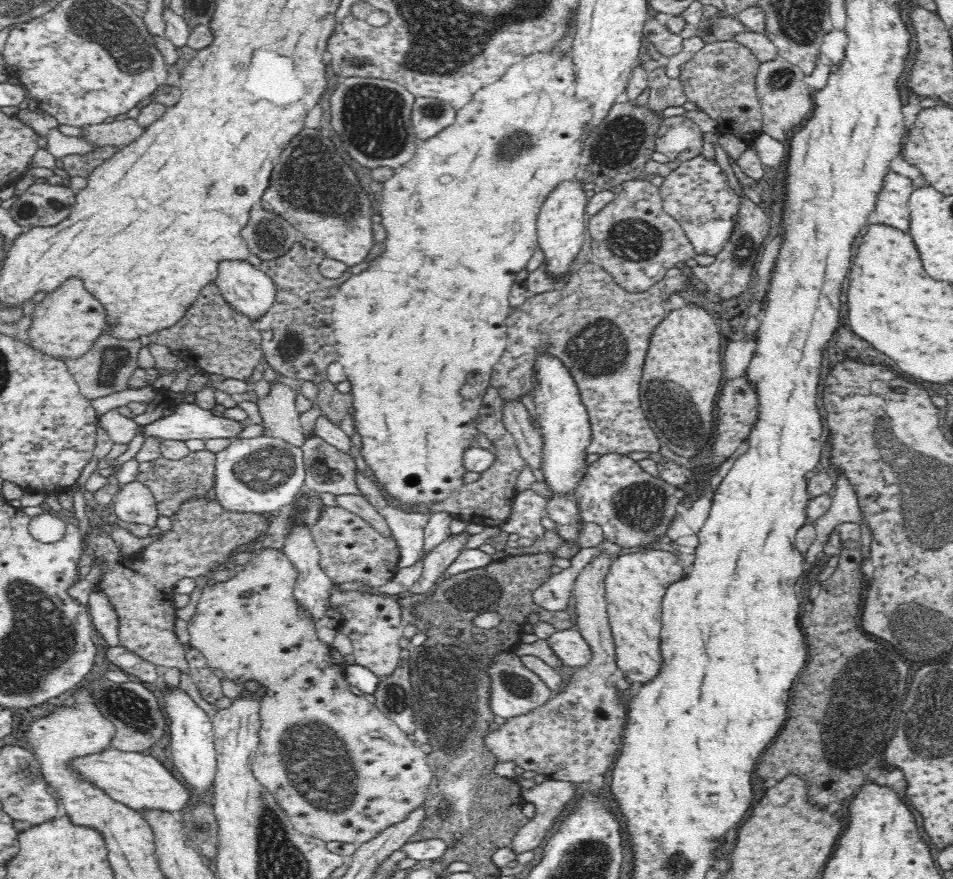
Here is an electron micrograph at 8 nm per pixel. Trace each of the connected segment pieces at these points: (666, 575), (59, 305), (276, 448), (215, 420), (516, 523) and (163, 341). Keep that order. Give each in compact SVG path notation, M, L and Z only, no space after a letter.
M644 549L643 552L622 554L613 560L605 585L606 613L611 634L615 642L615 655L618 670L631 682L648 682L652 680L662 664L660 655L660 636L662 629L662 605L667 589L682 579L682 568L676 564L676 557L672 552L661 549Z
M72 276L35 304L28 324L28 346L49 358L68 362L90 352L96 339L104 334L106 328L107 312L103 304L86 290L79 278Z
M260 435L256 438L234 439L215 454L214 488L216 503L224 511L265 512L280 510L293 504L304 489L305 470L302 449L288 441Z
M180 403L169 416L162 416L152 423L138 426L136 435L162 440L206 441L210 438L238 436L245 423L216 416L196 403Z
M532 489L515 495L508 518L502 522L499 530L508 534L518 534L522 538L533 540L542 538L544 527L540 524L544 512L545 498Z
M214 281L202 287L178 322L168 328L158 328L156 332L148 334L148 338L152 343L167 346L180 358L196 357L196 364L204 372L238 380L248 378L263 356L259 330L250 317L238 312L225 301Z

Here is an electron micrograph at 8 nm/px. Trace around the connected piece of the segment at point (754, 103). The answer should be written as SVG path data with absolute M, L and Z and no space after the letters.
M716 40L705 44L692 58L689 58L680 66L680 75L677 80L682 84L687 102L700 107L702 113L706 113L718 123L717 134L731 134L751 146L753 139L760 134L760 122L756 114L760 114L760 104L756 95L755 78L758 73L760 61L754 53L736 40Z

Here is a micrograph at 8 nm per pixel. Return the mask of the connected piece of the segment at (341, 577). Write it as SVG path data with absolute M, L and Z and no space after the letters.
M323 505L318 520L311 525L311 533L320 550L320 567L332 584L362 583L376 590L386 585L398 572L400 547L394 538L378 532L361 516L341 506Z

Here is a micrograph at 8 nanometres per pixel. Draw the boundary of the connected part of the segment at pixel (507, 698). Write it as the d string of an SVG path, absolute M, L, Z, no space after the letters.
M498 652L488 660L486 675L490 677L490 710L494 715L508 719L512 716L526 714L538 706L544 705L554 692L534 671L526 668L515 652Z

